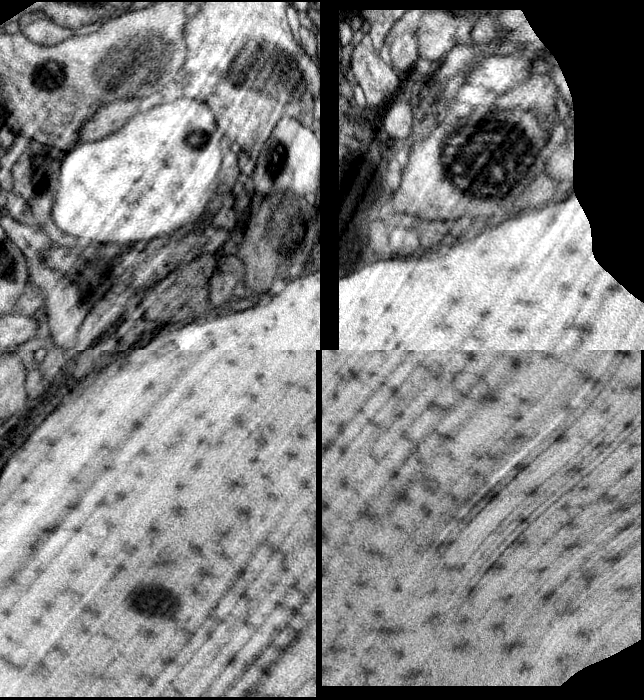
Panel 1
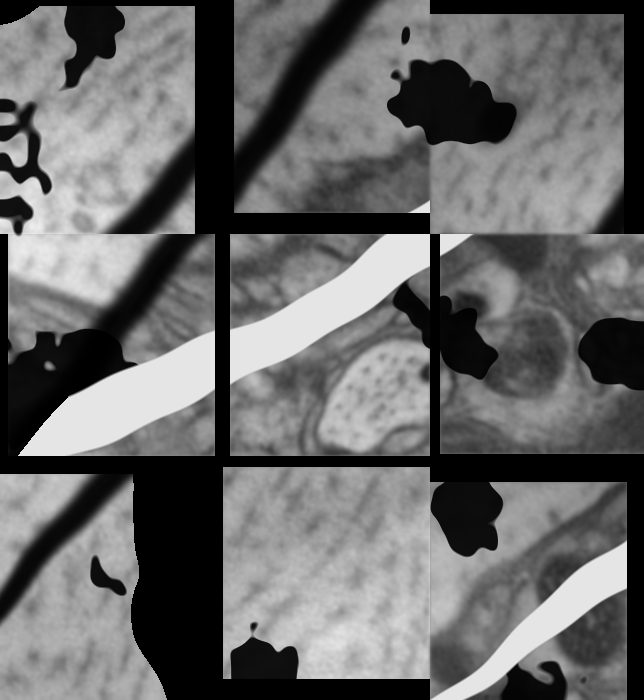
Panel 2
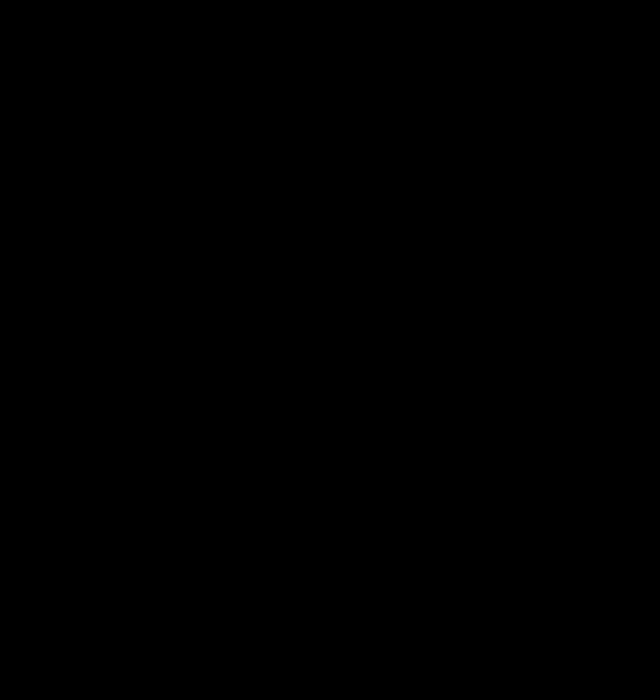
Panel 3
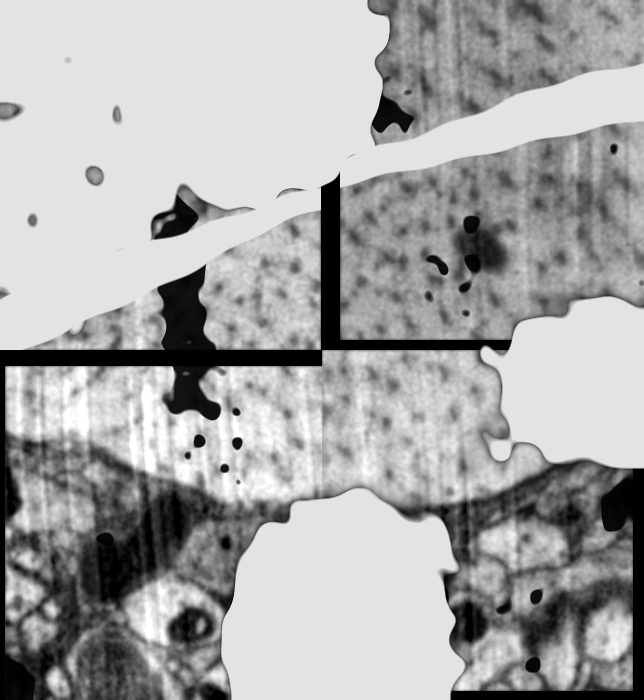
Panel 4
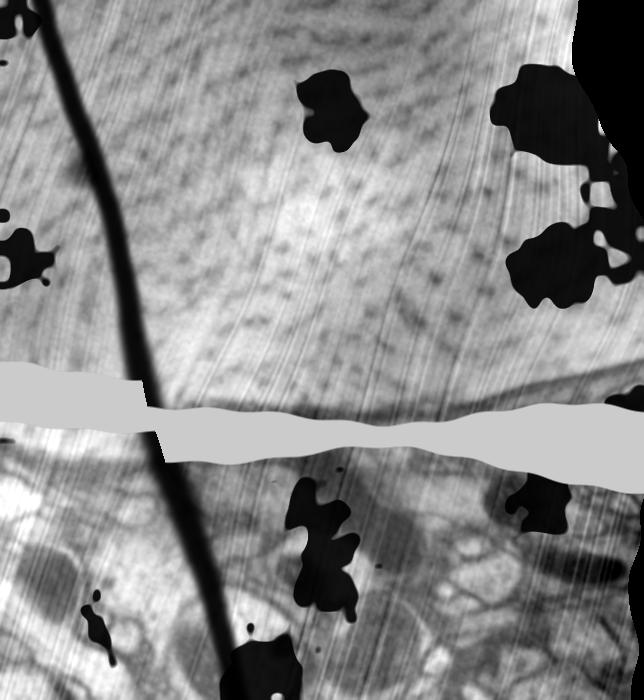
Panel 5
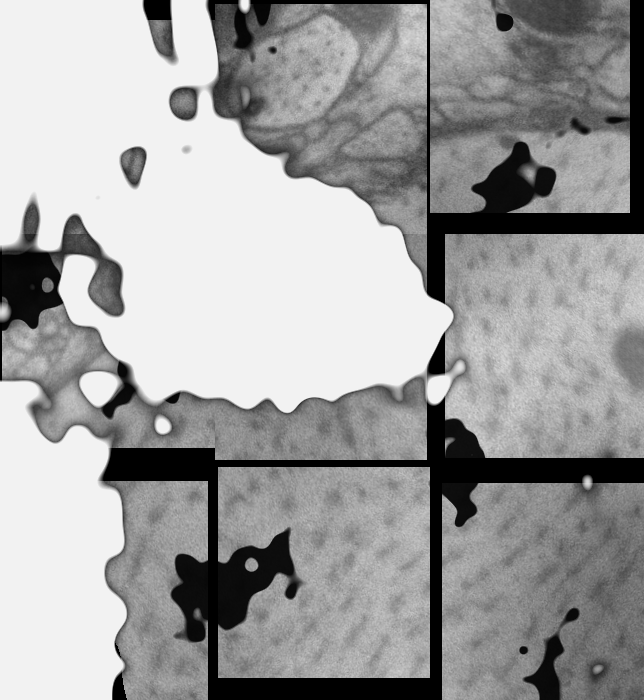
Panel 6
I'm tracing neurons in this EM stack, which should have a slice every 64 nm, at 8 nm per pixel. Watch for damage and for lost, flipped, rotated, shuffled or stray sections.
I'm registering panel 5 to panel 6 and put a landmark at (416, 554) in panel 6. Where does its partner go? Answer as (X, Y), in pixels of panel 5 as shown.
(364, 75)

